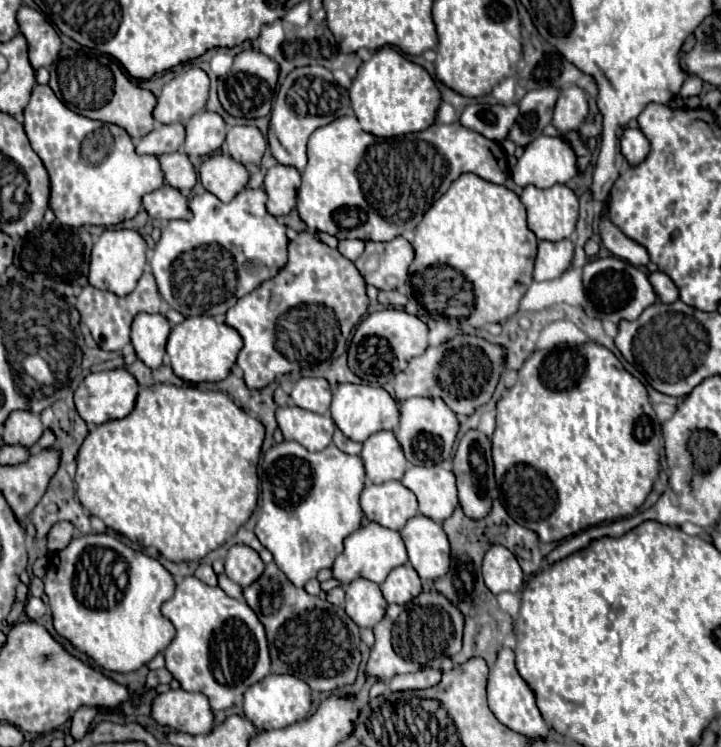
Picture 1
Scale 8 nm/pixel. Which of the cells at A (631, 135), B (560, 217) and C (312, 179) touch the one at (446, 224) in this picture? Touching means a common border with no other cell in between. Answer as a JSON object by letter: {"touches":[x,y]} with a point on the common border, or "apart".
{"A":"apart","B":{"touches":[526,219]},"C":{"touches":[449,187]}}

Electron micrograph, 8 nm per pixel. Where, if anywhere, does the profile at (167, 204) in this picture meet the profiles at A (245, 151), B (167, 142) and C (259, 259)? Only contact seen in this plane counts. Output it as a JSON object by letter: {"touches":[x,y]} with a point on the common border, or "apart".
{"A":"apart","B":"apart","C":{"touches":[180,218]}}

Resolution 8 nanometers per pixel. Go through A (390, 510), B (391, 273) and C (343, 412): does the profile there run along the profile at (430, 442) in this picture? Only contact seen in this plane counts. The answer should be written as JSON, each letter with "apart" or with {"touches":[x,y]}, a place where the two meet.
{"A":"apart","B":"apart","C":{"touches":[399,416]}}

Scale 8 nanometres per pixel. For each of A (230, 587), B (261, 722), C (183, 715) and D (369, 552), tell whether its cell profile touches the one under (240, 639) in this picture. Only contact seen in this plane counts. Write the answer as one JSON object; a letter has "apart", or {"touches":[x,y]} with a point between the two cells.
{"A":{"touches":[227,594]},"B":{"touches":[251,685]},"C":{"touches":[199,692]},"D":"apart"}

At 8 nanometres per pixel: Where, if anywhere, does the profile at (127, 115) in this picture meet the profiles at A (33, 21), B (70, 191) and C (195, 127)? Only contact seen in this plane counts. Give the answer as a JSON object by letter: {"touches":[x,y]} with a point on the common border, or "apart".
{"A":{"touches":[53,61]},"B":{"touches":[87,116]},"C":"apart"}

